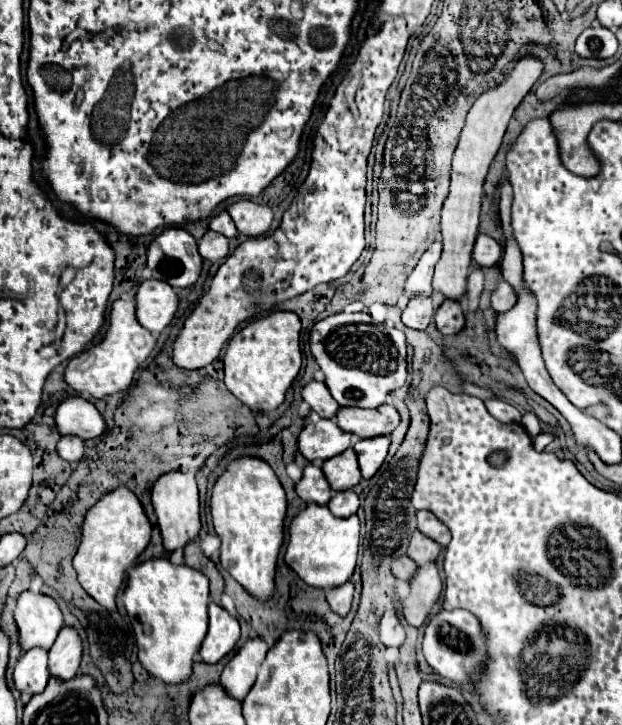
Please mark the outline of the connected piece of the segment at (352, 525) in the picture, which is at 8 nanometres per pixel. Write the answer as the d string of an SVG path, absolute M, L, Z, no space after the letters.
M308 504L288 526L288 544L286 544L286 564L306 582L316 588L334 588L350 580L360 542L360 520L358 516L336 518L328 506Z

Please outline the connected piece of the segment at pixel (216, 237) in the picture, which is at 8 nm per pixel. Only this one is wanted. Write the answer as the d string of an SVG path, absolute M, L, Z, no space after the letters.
M208 230L200 240L198 240L198 254L204 258L204 260L222 260L228 256L228 238L218 234L218 232L212 232Z

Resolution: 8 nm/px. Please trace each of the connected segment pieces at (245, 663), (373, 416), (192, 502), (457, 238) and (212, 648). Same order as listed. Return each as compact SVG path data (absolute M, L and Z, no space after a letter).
M260 636L250 638L244 646L240 646L236 650L232 660L226 664L226 668L220 676L220 684L234 698L244 700L248 690L252 688L252 684L256 680L260 664L266 658L266 652L268 652L268 646Z
M382 404L372 410L364 408L340 408L336 422L344 432L356 434L358 438L374 438L390 434L400 424L400 414L394 406Z
M170 470L170 472L162 474L152 486L152 506L156 510L160 534L164 540L164 548L168 552L182 548L186 542L190 542L198 536L198 532L200 532L200 500L198 500L198 488L196 488L194 476L184 474L180 470Z
M524 54L516 62L514 70L496 88L490 88L476 98L476 102L472 104L466 116L466 124L462 128L460 142L452 160L450 194L442 208L442 258L436 264L436 274L432 282L434 292L442 292L446 298L460 300L466 292L466 278L472 264L472 248L480 222L480 200L482 200L484 178L502 144L502 136L508 128L514 110L530 92L534 82L540 78L542 70L544 70L544 62L540 58L532 54Z
M212 602L208 608L208 632L198 652L200 658L208 664L214 664L222 660L228 652L232 652L238 640L240 640L238 620L230 616L222 606Z

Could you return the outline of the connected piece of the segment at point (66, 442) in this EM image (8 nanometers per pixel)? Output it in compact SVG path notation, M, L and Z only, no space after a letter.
M64 436L64 438L60 438L56 452L66 462L78 462L84 456L84 440L80 440L76 436Z

